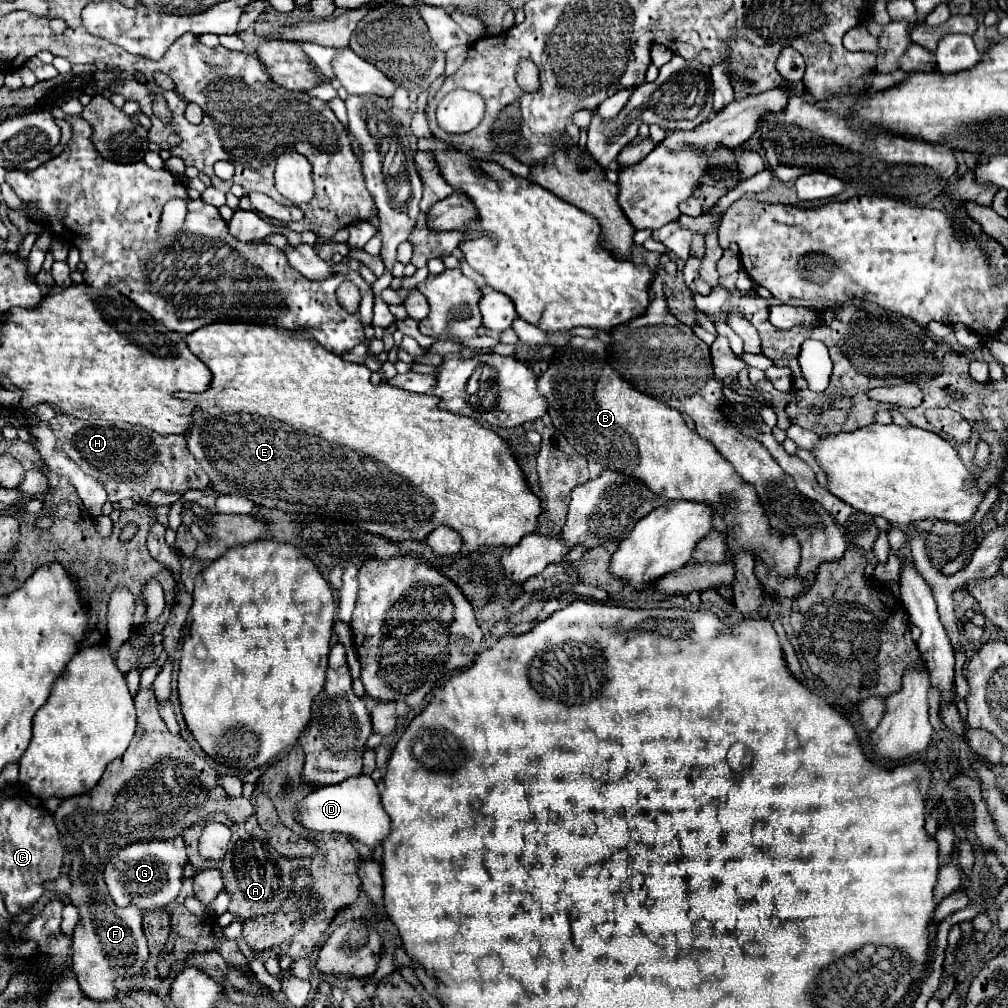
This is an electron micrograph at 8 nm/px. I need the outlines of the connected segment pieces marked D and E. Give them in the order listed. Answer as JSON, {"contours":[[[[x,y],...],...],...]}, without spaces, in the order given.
{"contours":[[[[371,776],[347,778],[341,784],[323,786],[319,790],[307,794],[297,804],[295,820],[313,832],[341,832],[341,834],[353,836],[369,848],[375,848],[377,844],[381,844],[381,840],[387,838],[387,834],[391,830],[389,816],[381,806],[379,790],[377,790],[375,782],[371,780]]],[[[215,322],[209,326],[203,326],[191,334],[185,336],[191,352],[213,372],[213,382],[207,392],[201,394],[185,394],[177,392],[175,396],[193,400],[197,404],[197,410],[193,414],[193,428],[187,432],[189,450],[203,466],[203,470],[209,474],[211,488],[219,494],[237,494],[245,496],[255,502],[255,506],[265,508],[279,508],[287,512],[311,512],[311,514],[327,514],[329,518],[337,518],[343,522],[353,522],[361,530],[383,536],[393,542],[407,542],[407,540],[425,540],[435,526],[449,526],[463,538],[463,544],[467,546],[467,552],[473,554],[481,546],[515,546],[525,534],[533,534],[539,528],[539,516],[543,512],[541,500],[531,492],[525,474],[521,466],[517,464],[509,444],[491,428],[481,426],[479,422],[459,416],[447,410],[439,408],[439,398],[431,394],[415,394],[405,392],[401,388],[393,388],[387,382],[381,382],[377,386],[371,384],[371,372],[363,364],[351,364],[345,362],[341,356],[325,350],[321,344],[317,344],[311,338],[301,338],[297,332],[289,332],[285,328],[273,328],[273,326],[255,326],[255,324],[225,324]]]]}

